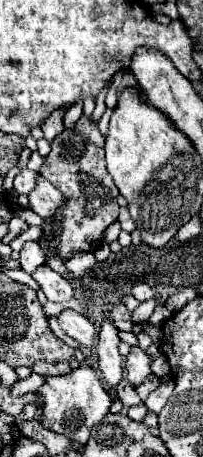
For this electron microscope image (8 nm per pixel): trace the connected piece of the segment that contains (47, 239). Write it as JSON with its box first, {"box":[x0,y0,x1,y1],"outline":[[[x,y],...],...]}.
{"box":[37,118,119,262],"outline":[[[81,118],[73,130],[63,130],[51,144],[51,154],[45,158],[41,174],[61,190],[65,204],[61,208],[61,218],[57,218],[61,230],[43,230],[43,236],[37,240],[47,260],[57,254],[67,262],[77,252],[97,250],[103,244],[103,232],[117,220],[119,190],[105,168],[103,144],[105,138],[91,118]]]}

